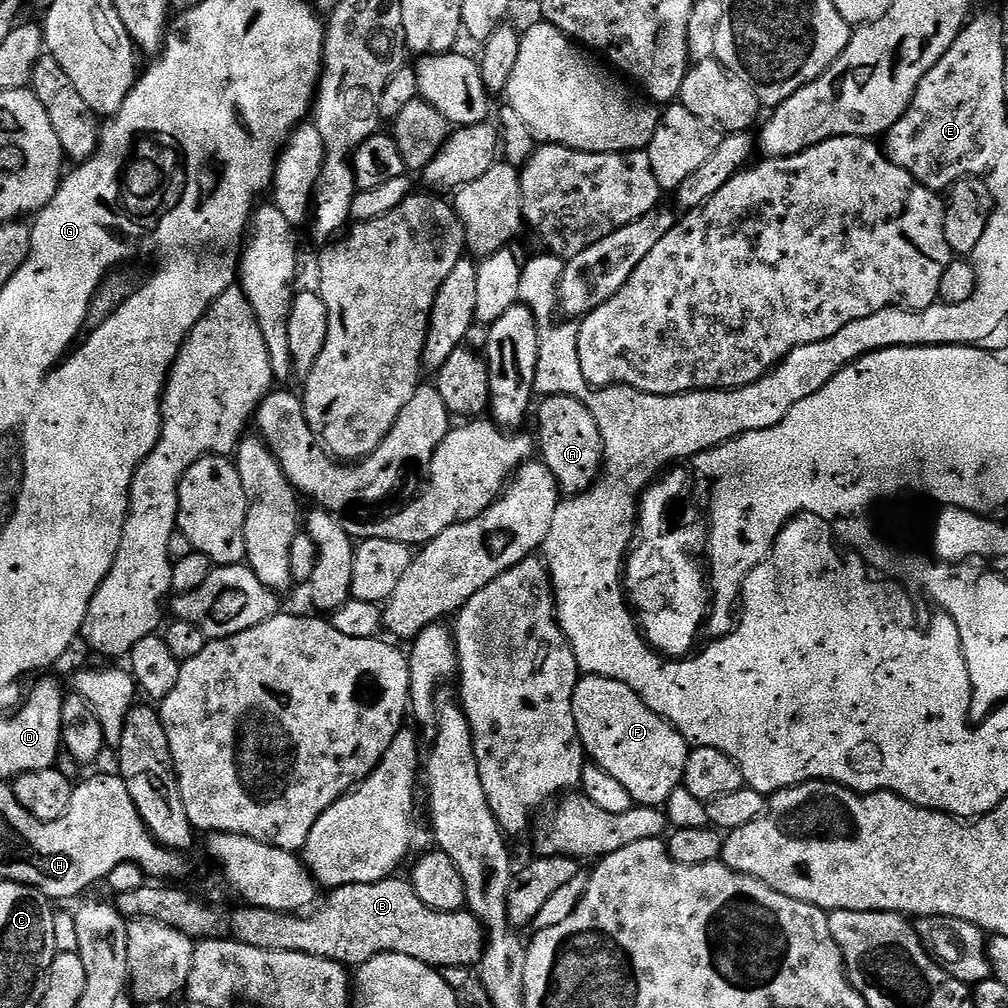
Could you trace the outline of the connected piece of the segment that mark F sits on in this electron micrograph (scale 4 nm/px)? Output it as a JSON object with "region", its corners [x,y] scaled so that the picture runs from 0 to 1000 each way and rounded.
{"region":[[[576,670],[569,685],[567,703],[575,734],[579,737],[580,747],[585,751],[586,757],[608,770],[625,787],[628,799],[655,802],[663,795],[665,788],[678,779],[685,745],[683,735],[677,732],[677,728],[666,716],[656,712],[649,704],[645,704],[641,696],[637,696],[637,692],[633,692],[633,688],[625,685],[625,681],[609,677],[605,673]]]}

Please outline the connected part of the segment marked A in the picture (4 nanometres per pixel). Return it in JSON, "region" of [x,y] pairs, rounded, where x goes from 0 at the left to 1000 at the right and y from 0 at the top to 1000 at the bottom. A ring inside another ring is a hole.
{"region":[[[542,393],[535,398],[530,417],[531,413],[536,420],[535,451],[555,478],[557,489],[566,494],[583,487],[595,475],[599,458],[599,439],[593,419],[589,419],[589,411],[585,411],[578,399],[568,393]]]}

